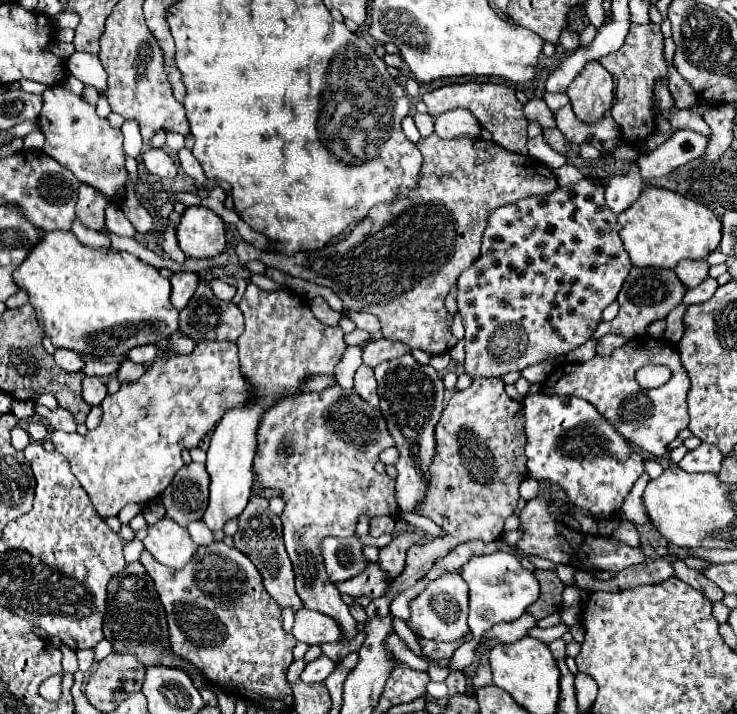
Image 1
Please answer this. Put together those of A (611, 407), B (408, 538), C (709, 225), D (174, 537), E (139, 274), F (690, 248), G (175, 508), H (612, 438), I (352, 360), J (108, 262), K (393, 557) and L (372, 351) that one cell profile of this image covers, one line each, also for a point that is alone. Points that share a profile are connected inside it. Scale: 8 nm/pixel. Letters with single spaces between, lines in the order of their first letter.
A
B K
C F
D
E J
G
H
I
L

